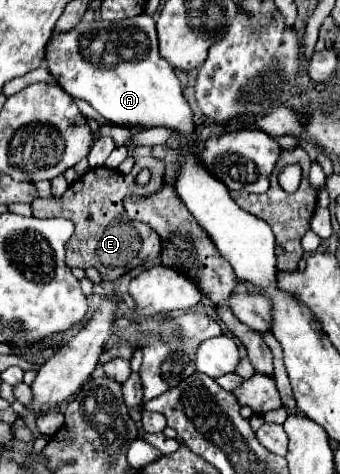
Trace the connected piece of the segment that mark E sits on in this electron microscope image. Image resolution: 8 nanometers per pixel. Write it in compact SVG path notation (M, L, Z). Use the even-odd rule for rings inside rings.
M142 156L136 160L132 172L126 176L120 174L118 170L110 170L104 166L90 168L80 180L70 184L70 188L64 192L64 196L48 198L48 200L36 198L32 202L32 214L36 218L60 216L60 218L72 220L76 230L66 246L68 266L70 268L78 266L82 270L94 266L102 274L102 280L116 280L124 272L128 272L136 266L152 264L156 260L156 256L160 256L160 252L162 252L162 240L158 238L158 232L154 232L146 224L128 220L126 210L124 210L124 198L134 196L134 194L150 196L150 194L158 192L164 186L164 166L166 164L160 158ZM142 168L148 168L152 172L152 180L146 186L136 186L134 178Z

